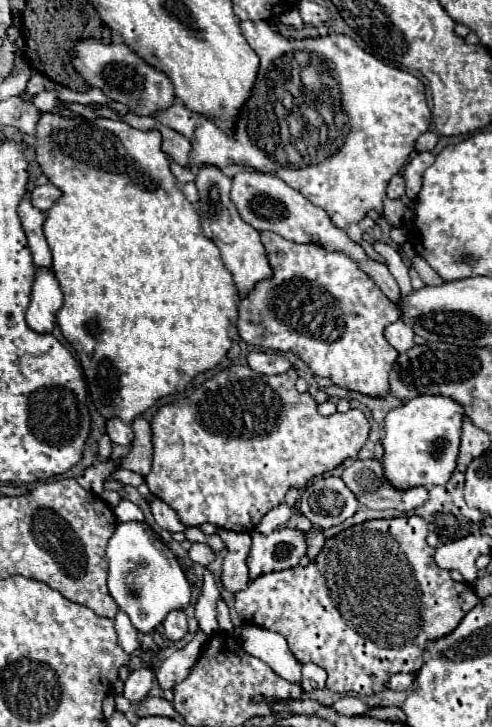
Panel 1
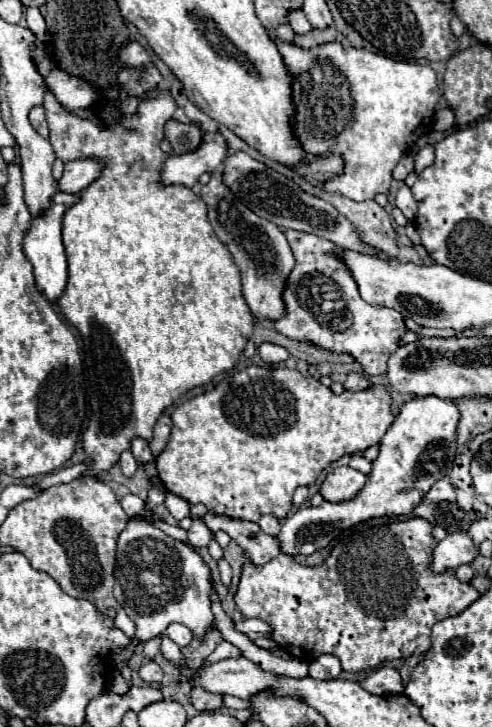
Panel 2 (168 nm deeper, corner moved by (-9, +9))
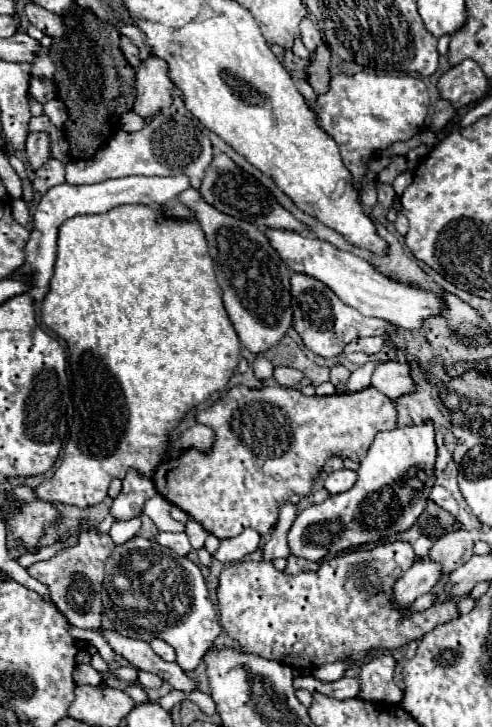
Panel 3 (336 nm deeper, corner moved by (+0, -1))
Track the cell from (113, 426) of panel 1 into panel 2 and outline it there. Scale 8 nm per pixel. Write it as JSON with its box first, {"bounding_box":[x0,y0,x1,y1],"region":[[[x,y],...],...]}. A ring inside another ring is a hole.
{"bounding_box":[132,438,154,466],"region":[[[134,438],[134,440],[132,440],[132,454],[134,454],[134,458],[136,458],[142,466],[154,462],[154,456],[152,456],[152,452],[150,452],[150,448],[148,448],[148,442],[142,440],[142,438]]]}

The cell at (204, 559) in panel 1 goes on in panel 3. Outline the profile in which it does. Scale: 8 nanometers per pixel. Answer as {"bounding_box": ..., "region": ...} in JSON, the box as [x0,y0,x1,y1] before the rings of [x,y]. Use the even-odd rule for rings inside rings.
{"bounding_box":[155,532,193,556],"region":[[[161,532],[157,538],[155,538],[161,546],[167,546],[171,550],[175,550],[179,556],[187,556],[193,548],[189,546],[189,538],[185,532],[181,534],[169,534],[169,532]]]}

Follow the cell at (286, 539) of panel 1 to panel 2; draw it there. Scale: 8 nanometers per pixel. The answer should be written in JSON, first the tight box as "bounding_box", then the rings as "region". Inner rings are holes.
{"bounding_box":[278,396,458,556],"region":[[[438,396],[414,398],[406,402],[382,436],[380,454],[372,462],[372,470],[364,488],[348,502],[322,502],[320,506],[304,506],[296,514],[288,516],[278,534],[284,554],[310,556],[316,550],[326,548],[340,532],[366,522],[370,518],[394,518],[410,514],[428,494],[432,484],[452,470],[456,452],[456,424],[458,408],[452,400]]]}

